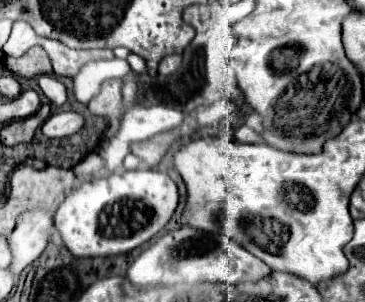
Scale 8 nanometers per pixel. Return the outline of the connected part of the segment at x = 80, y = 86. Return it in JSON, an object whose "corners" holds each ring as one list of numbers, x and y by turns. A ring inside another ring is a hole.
{"corners":[[120,58,112,60,98,60,98,62,88,62,86,66,80,68,80,72,72,78,72,92,74,98,80,104,88,104,94,96,100,84,108,78,124,78,130,72,130,64]]}

